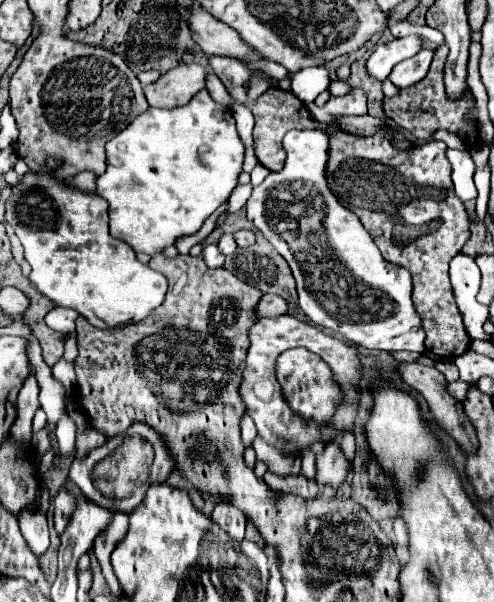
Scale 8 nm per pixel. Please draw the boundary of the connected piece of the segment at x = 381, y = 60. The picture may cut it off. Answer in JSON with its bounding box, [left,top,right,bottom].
[367,36,423,80]

